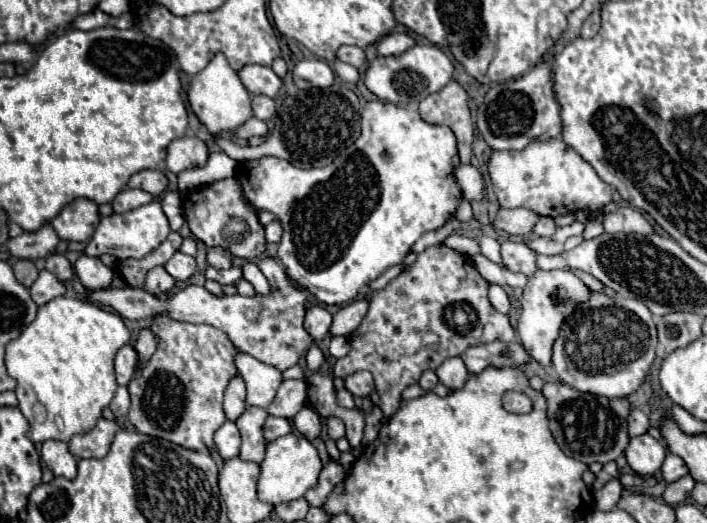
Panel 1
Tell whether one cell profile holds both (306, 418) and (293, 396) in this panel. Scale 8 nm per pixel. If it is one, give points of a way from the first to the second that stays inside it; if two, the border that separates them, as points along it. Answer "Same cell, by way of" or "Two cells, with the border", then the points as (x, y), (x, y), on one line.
Two cells, with the border (291, 421), (292, 418), (294, 418), (294, 416), (298, 412), (300, 412), (300, 410), (302, 410), (302, 408), (304, 408), (305, 405), (307, 405)

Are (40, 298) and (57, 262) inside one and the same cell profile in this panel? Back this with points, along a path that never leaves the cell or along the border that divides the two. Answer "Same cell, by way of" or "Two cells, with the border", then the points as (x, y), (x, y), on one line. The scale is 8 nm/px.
Two cells, with the border (43, 267), (46, 270), (52, 272), (52, 274), (54, 274), (54, 276), (56, 276), (56, 278), (60, 280), (60, 282), (64, 283)

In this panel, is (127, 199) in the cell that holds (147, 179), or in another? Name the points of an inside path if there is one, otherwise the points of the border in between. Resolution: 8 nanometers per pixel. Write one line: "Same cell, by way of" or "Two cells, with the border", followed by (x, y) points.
Two cells, with the border (127, 187), (149, 192), (150, 194), (152, 194), (152, 196), (155, 196), (156, 198)

